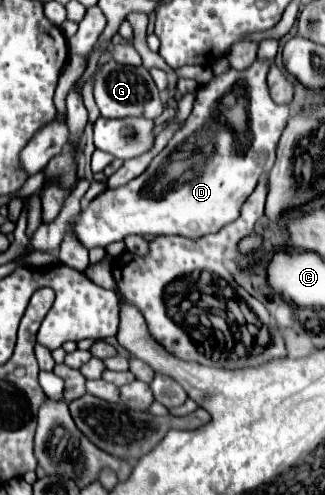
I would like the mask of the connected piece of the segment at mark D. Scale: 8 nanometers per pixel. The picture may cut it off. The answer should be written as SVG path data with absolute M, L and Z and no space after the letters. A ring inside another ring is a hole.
M254 62L248 70L228 70L226 74L214 76L206 86L198 90L198 98L194 102L192 114L186 118L184 128L180 128L174 138L168 142L164 152L160 152L148 170L130 180L126 186L120 186L116 190L106 190L100 196L96 196L88 210L82 210L78 216L74 216L68 224L72 234L78 238L78 242L86 248L106 248L112 242L124 240L126 236L138 234L138 236L160 236L160 234L178 234L184 238L200 238L204 234L212 234L222 230L226 224L234 222L240 216L242 204L248 200L252 190L258 184L258 178L267 173L273 167L276 160L276 146L280 140L280 134L284 132L284 126L290 118L290 108L284 108L282 104L274 104L270 98L268 86L266 86L266 72L270 62ZM228 98L236 98L242 102L242 112L236 116L236 112L230 110Z

